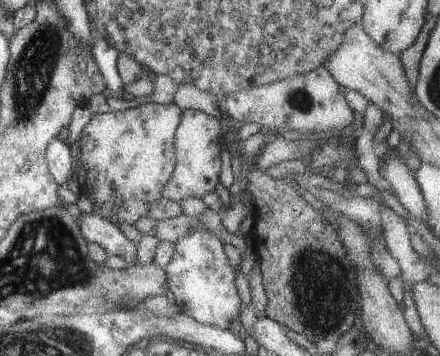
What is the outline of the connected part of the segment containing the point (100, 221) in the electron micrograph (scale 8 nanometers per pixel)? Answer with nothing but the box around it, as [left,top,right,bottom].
[78,213,136,265]

